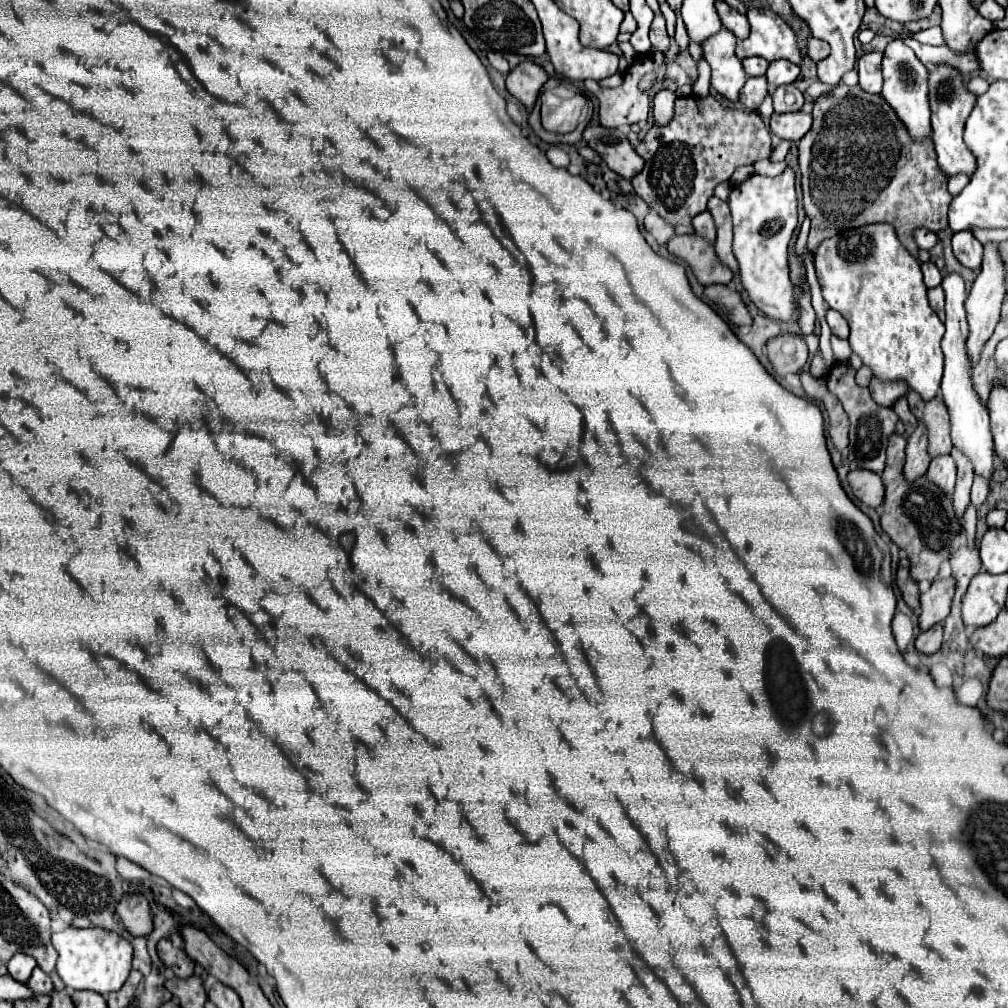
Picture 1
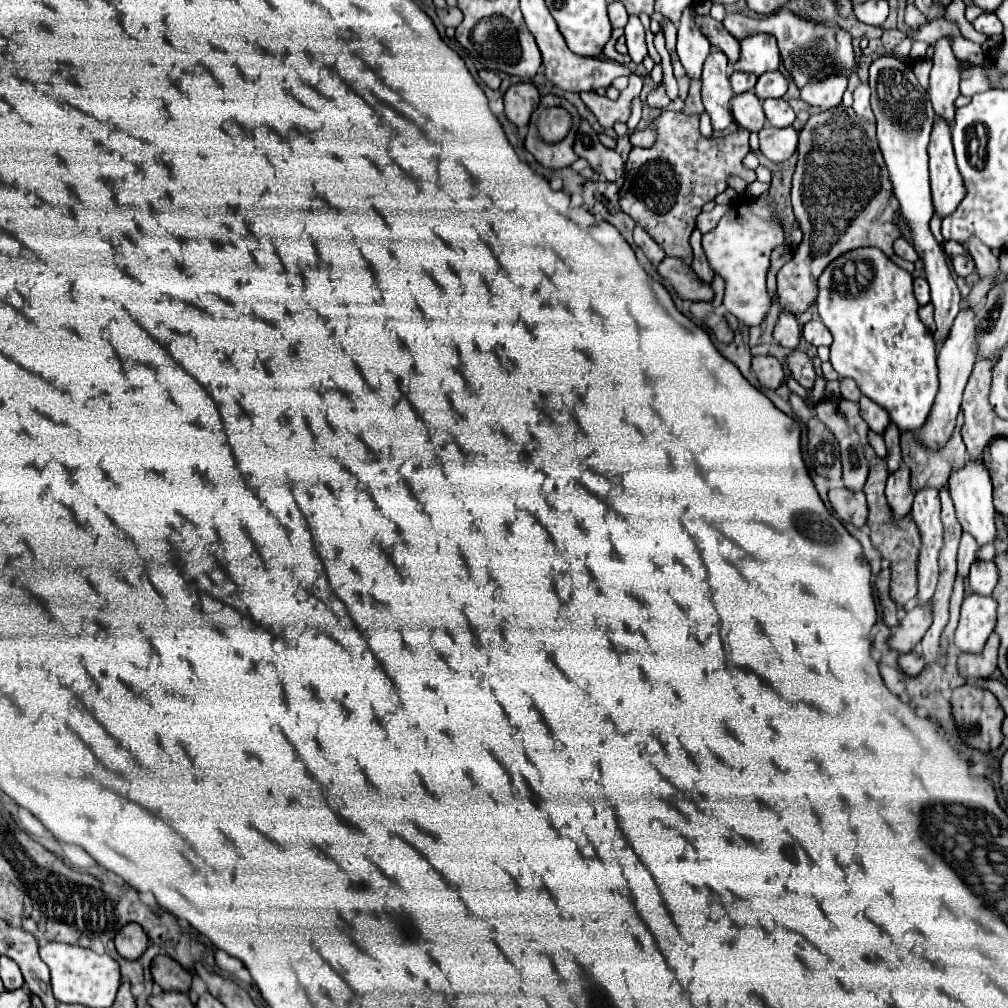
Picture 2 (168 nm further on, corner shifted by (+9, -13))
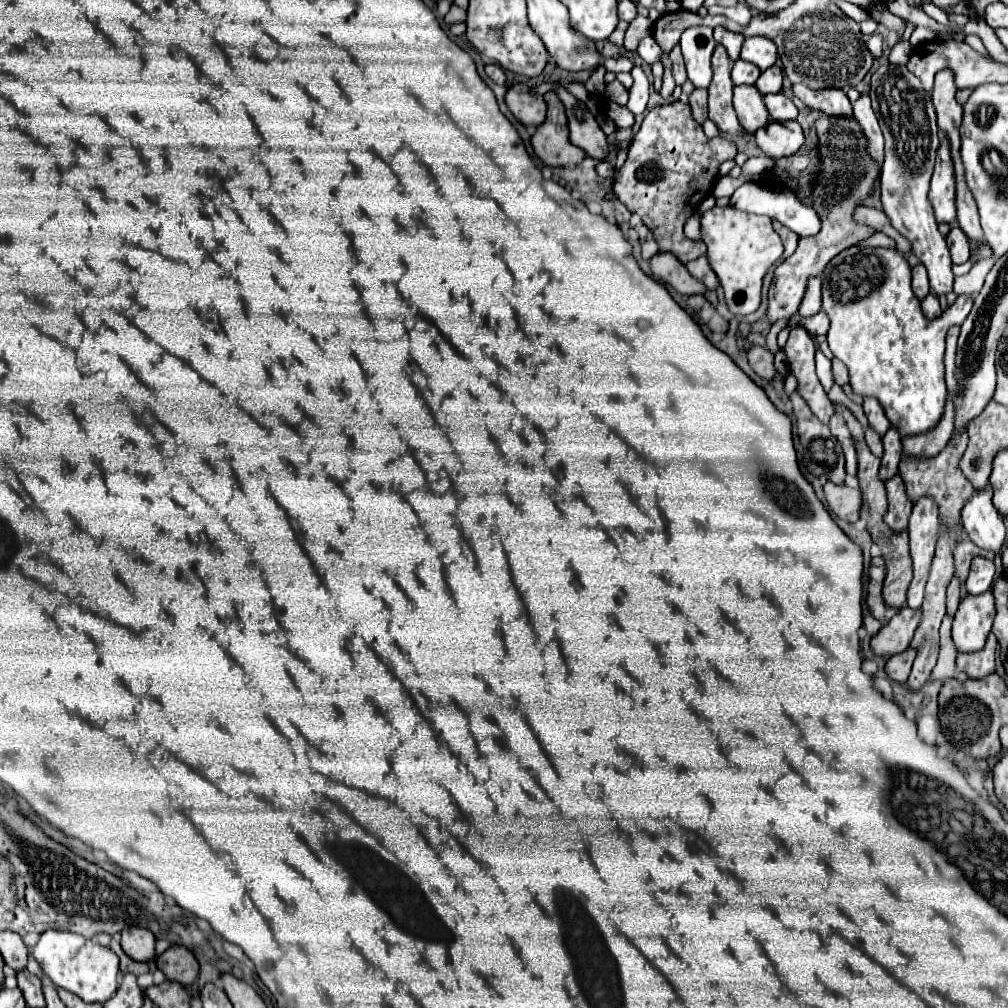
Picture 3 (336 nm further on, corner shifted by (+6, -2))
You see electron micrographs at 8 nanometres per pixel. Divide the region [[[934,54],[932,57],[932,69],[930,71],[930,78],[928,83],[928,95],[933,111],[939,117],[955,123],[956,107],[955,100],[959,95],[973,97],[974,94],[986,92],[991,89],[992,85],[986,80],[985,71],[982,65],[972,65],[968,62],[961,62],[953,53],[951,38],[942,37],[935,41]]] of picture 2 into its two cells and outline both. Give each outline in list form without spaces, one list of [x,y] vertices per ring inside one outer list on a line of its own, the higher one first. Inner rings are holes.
[[[951,38],[935,41],[932,69],[928,83],[928,95],[933,111],[939,117],[955,123],[955,100],[961,95],[961,61],[953,53]]]
[[[961,62],[960,92],[963,96],[973,97],[974,94],[986,92],[992,85],[986,80],[982,65],[972,65]]]

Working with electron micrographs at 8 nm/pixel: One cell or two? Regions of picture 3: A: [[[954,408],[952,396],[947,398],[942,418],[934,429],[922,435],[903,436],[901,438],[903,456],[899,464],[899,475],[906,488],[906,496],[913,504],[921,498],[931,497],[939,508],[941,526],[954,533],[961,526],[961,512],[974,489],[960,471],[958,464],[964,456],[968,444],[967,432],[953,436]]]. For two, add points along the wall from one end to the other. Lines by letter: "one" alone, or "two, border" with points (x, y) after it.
A: two, border (953, 436), (935, 456), (903, 456)

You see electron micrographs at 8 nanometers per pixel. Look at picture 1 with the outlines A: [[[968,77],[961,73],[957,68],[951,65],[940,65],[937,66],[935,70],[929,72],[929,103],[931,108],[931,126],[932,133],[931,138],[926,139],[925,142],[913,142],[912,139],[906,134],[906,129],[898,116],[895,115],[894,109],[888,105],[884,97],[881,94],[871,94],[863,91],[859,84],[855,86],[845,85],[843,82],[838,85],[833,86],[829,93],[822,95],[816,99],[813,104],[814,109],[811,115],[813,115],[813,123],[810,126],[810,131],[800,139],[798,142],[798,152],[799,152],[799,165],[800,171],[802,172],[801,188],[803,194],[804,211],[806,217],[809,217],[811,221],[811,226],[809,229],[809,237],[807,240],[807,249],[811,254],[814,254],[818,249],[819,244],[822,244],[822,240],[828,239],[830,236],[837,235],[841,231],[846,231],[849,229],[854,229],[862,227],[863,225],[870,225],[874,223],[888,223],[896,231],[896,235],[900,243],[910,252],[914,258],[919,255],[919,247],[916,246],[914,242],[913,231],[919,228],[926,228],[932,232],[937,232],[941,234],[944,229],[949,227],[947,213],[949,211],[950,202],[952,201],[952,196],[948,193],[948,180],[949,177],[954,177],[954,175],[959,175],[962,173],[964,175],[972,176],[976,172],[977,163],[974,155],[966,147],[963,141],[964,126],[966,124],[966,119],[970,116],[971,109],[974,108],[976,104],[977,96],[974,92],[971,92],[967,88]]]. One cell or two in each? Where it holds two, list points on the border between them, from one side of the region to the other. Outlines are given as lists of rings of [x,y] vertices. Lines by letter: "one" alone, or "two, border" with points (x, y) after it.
A: two, border (931, 137), (937, 165), (948, 177)

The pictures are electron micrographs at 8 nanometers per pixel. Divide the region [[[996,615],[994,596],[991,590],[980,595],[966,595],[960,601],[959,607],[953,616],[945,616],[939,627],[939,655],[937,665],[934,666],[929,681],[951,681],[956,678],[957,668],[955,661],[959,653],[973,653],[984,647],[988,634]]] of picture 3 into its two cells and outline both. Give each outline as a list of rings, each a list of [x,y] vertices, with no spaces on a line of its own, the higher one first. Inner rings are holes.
[[[991,590],[980,595],[968,594],[960,601],[959,607],[953,615],[951,627],[951,639],[959,653],[973,653],[984,647],[988,634],[991,633],[995,615],[995,602]]]
[[[945,616],[939,627],[939,655],[937,665],[934,666],[929,681],[951,681],[956,678],[957,668],[955,661],[959,651],[954,646],[951,639],[951,627],[953,616]]]

